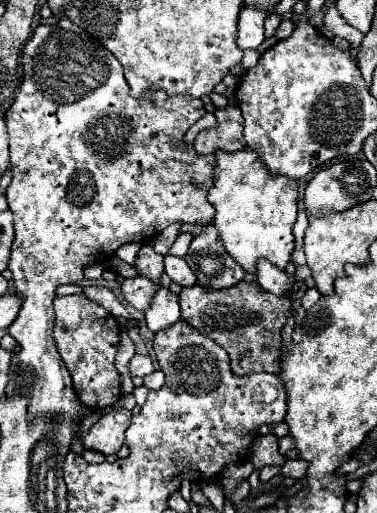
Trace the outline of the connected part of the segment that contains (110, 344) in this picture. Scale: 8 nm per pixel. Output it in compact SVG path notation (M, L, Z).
M83 293L69 297L55 297L55 329L53 339L57 351L63 357L71 377L73 387L81 403L89 409L105 409L121 399L121 377L115 369L115 355L119 345L121 325L105 307L87 299Z

